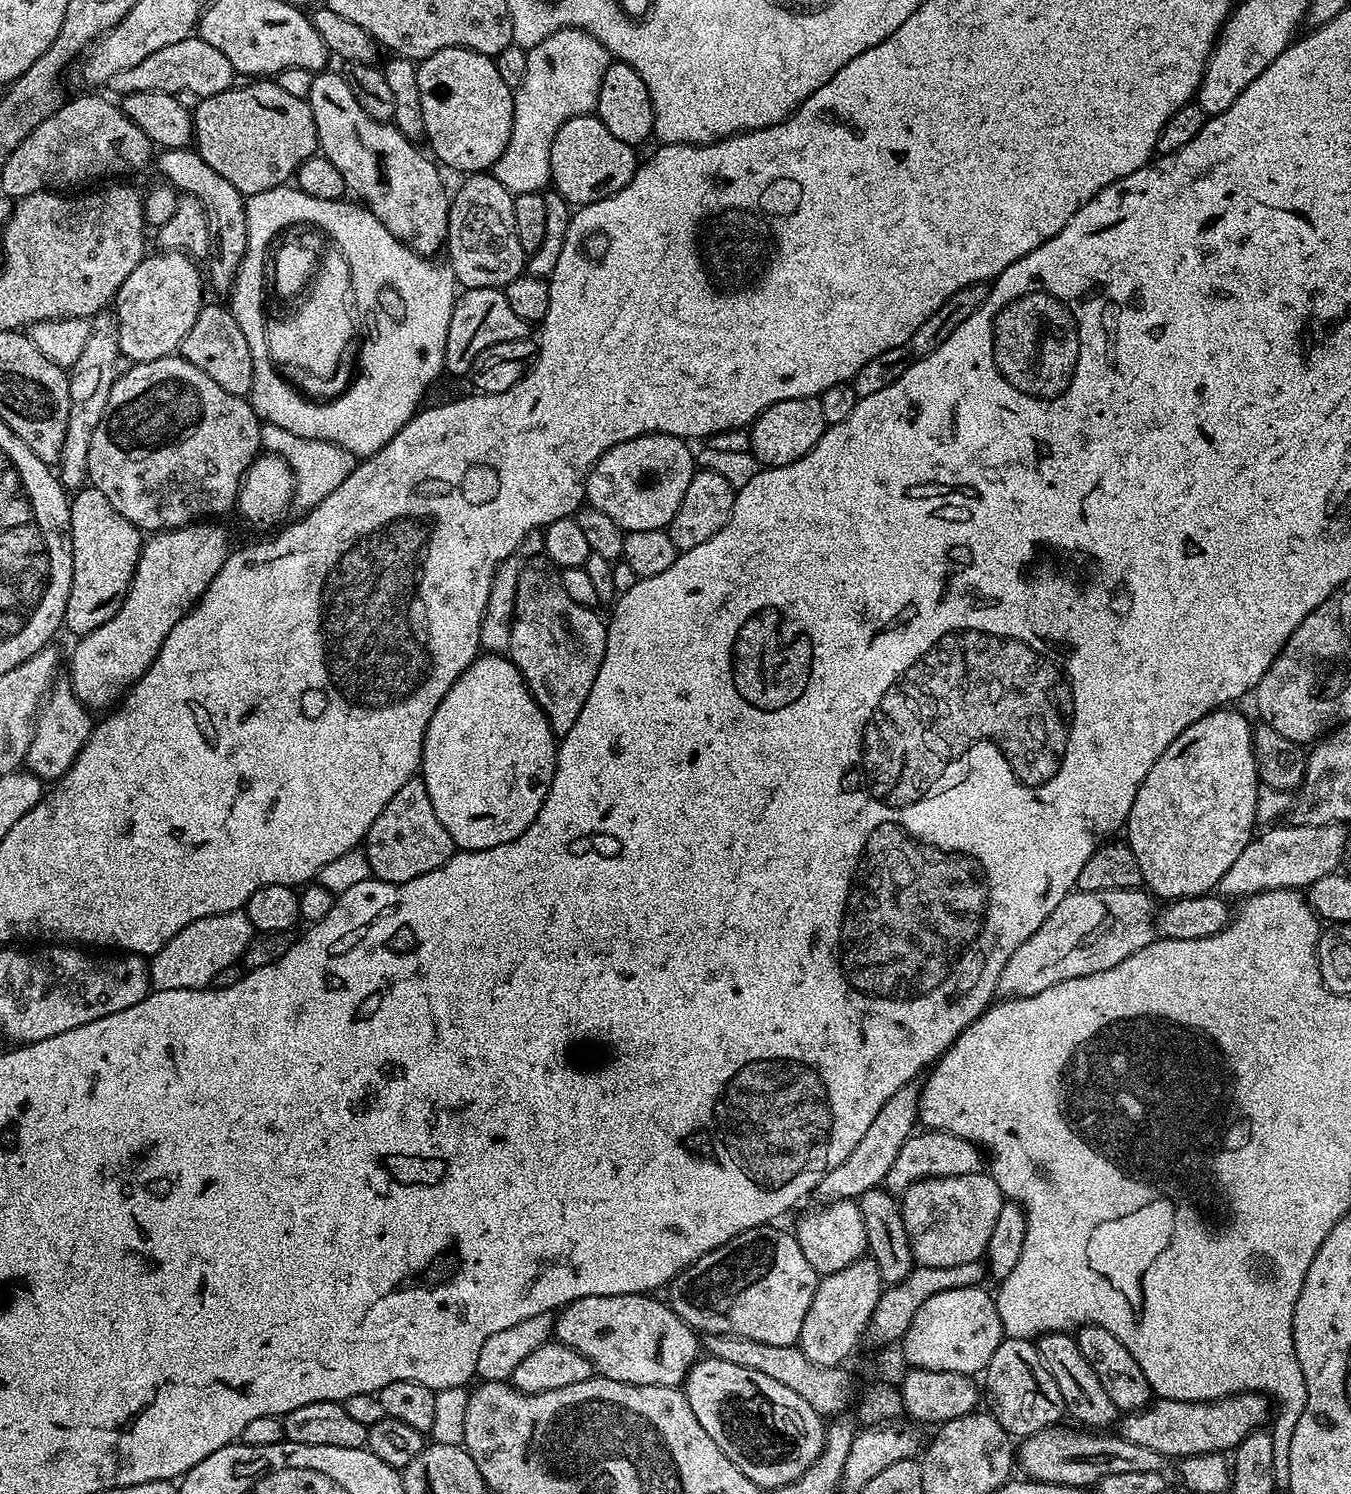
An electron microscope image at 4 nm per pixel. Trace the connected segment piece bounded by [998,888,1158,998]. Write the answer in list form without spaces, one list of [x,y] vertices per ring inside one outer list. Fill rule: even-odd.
[[[1131,888],[1130,890],[1094,890],[1093,892],[1072,891],[1069,896],[1062,898],[1062,902],[1058,902],[1058,906],[1054,906],[1054,914],[1050,914],[1050,918],[1046,918],[1046,922],[1042,922],[1042,926],[1038,926],[1038,930],[1034,930],[1034,934],[1030,934],[1030,938],[1026,938],[1026,942],[1022,942],[1022,946],[1018,946],[1018,950],[1014,950],[1014,954],[1010,954],[1010,962],[1006,962],[1006,967],[1000,975],[999,995],[1004,998],[1015,998],[1042,994],[1042,990],[1046,990],[1050,986],[1058,986],[1058,982],[1066,982],[1070,978],[1082,978],[1086,974],[1098,974],[1102,970],[1110,970],[1110,966],[1118,966],[1118,962],[1130,958],[1130,954],[1142,950],[1142,946],[1150,946],[1150,942],[1157,939],[1156,912],[1154,907],[1152,908],[1152,903],[1154,903],[1153,897],[1140,888]]]

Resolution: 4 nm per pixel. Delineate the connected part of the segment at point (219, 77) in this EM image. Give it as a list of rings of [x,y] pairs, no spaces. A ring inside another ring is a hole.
[[[189,38],[182,42],[174,42],[174,46],[165,46],[163,50],[158,50],[150,54],[138,66],[130,66],[128,70],[118,70],[110,81],[110,88],[119,94],[129,94],[142,91],[168,92],[173,94],[183,94],[189,92],[195,98],[213,96],[219,92],[224,92],[227,88],[233,87],[234,69],[230,58],[222,54],[210,42],[199,38]]]

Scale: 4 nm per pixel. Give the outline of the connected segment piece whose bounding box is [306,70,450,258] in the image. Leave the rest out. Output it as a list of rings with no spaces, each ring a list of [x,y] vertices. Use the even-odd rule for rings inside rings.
[[[332,71],[315,73],[306,91],[314,114],[319,151],[342,174],[345,189],[369,208],[396,240],[414,249],[419,256],[435,257],[435,252],[439,248],[441,251],[448,239],[450,203],[450,192],[444,189],[437,161],[423,147],[420,149],[403,136],[395,124],[370,118],[358,106],[358,98],[354,98],[347,79]]]

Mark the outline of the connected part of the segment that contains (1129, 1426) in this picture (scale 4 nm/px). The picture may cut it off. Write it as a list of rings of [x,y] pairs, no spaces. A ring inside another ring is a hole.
[[[1235,1392],[1233,1396],[1221,1400],[1198,1402],[1157,1399],[1138,1412],[1127,1413],[1119,1421],[1118,1432],[1134,1442],[1134,1446],[1146,1446],[1146,1450],[1154,1450],[1154,1454],[1165,1458],[1204,1456],[1207,1452],[1224,1454],[1234,1450],[1248,1435],[1269,1423],[1268,1404],[1269,1397],[1263,1392]]]

